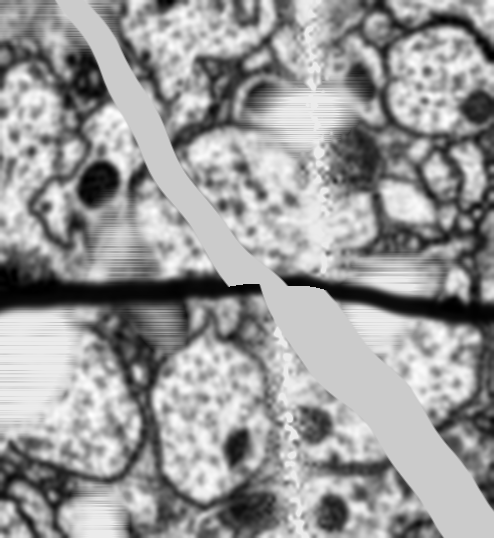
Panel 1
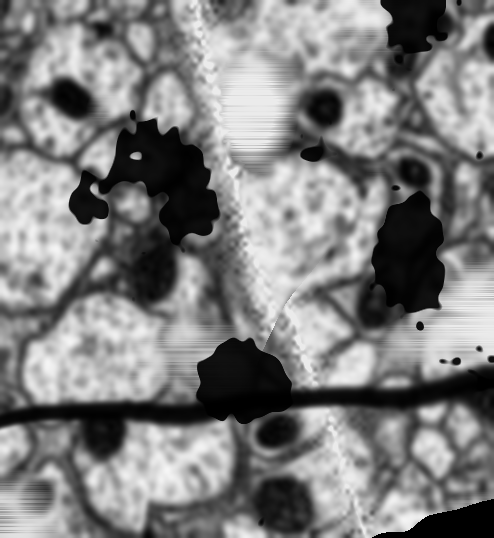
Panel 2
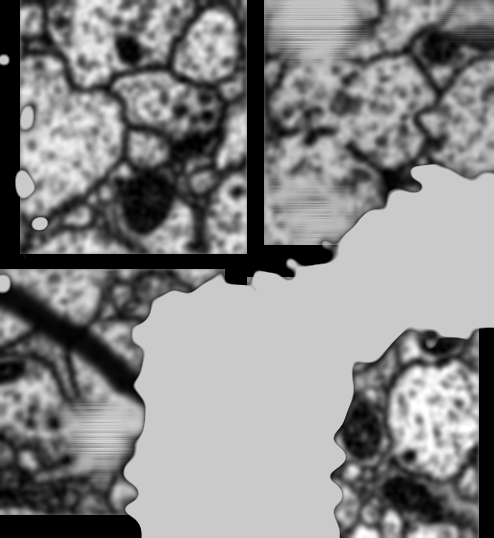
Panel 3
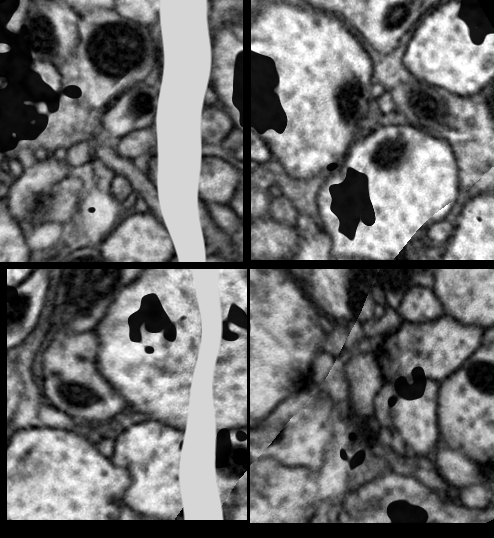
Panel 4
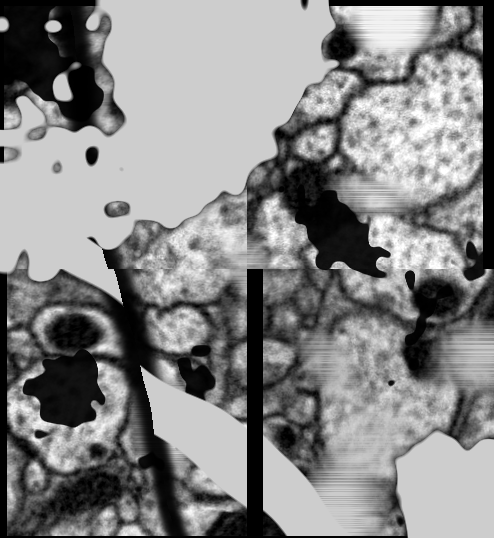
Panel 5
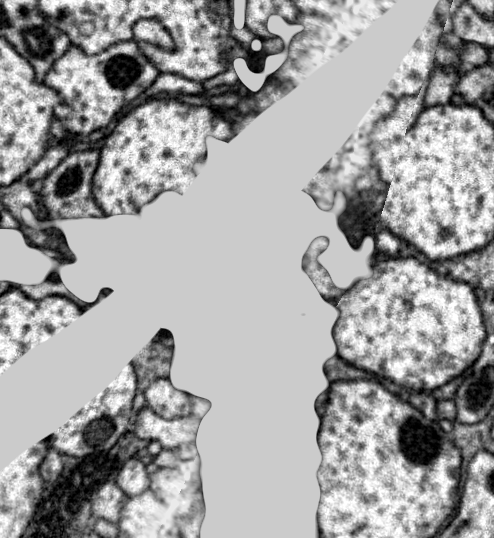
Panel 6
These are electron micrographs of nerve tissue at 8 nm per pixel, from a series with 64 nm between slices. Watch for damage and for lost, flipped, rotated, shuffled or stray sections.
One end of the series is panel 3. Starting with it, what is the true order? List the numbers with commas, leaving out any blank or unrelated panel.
3, 5, 4, 1, 6, 2

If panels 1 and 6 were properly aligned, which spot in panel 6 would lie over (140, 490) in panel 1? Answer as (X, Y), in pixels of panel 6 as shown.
(491, 264)

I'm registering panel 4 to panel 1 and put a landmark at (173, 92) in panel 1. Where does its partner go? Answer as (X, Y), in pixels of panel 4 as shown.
(116, 472)

